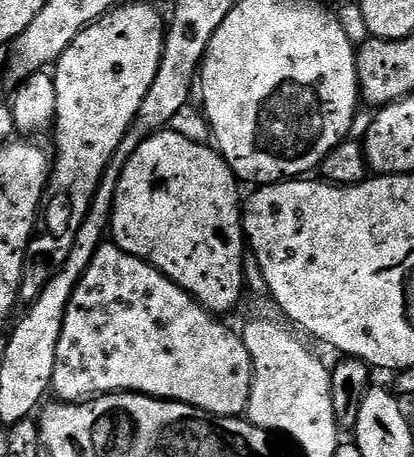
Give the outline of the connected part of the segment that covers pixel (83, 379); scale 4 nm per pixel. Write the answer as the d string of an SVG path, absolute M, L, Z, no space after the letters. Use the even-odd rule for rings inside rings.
M102 243L95 251L95 255L91 259L91 263L87 267L87 271L79 279L79 283L75 287L75 291L71 295L71 303L67 303L67 315L63 319L63 331L59 335L59 347L55 351L55 371L53 372L53 384L51 386L51 393L58 402L61 403L76 403L79 401L88 401L95 397L103 397L107 393L141 393L145 397L158 397L160 401L178 401L184 405L190 405L196 409L202 409L204 413L214 413L216 417L241 417L249 408L249 396L251 395L251 387L253 386L253 360L247 351L247 347L243 343L240 332L228 329L224 325L224 320L218 319L214 314L209 313L203 306L195 300L187 291L180 289L170 277L164 277L155 266L150 265L149 262L139 259L135 255L131 255L127 251L123 251L118 245L112 243Z

